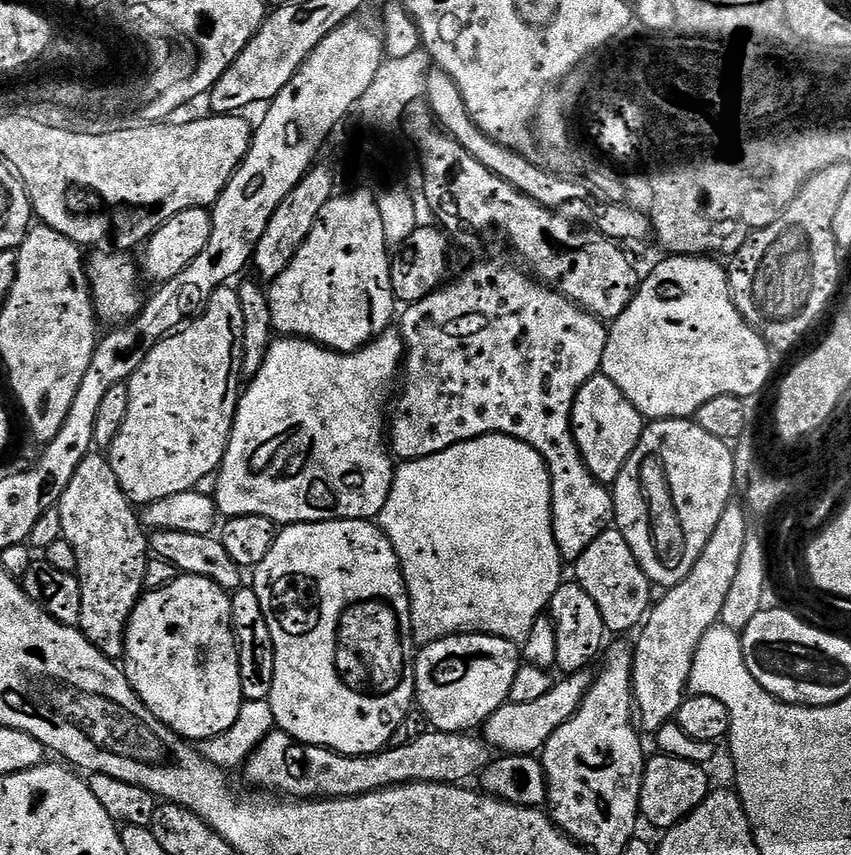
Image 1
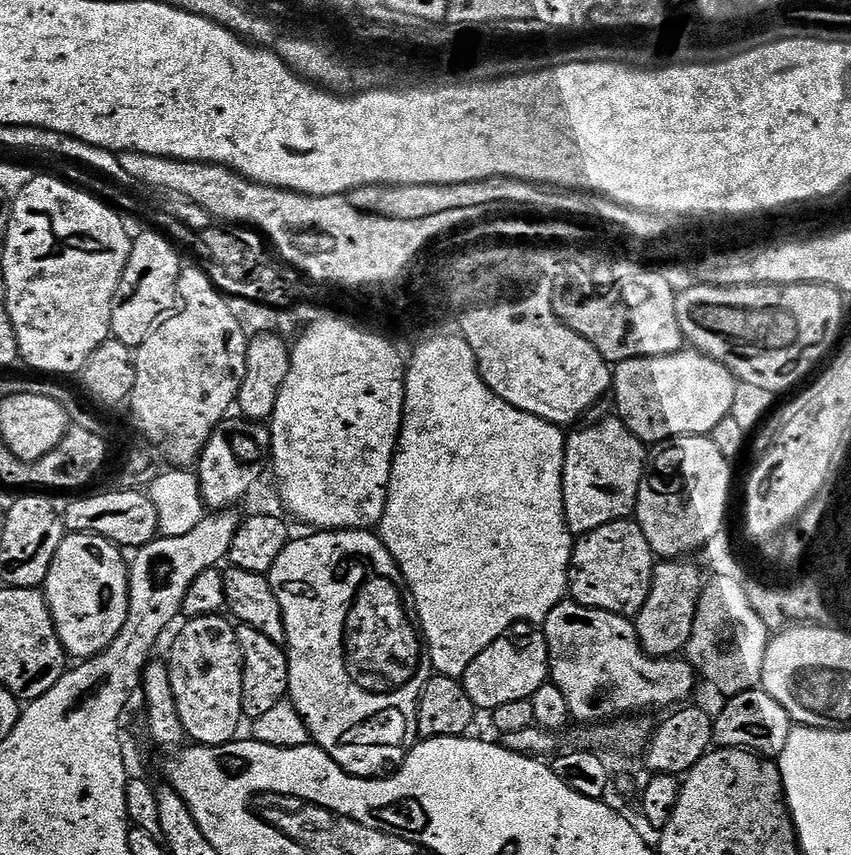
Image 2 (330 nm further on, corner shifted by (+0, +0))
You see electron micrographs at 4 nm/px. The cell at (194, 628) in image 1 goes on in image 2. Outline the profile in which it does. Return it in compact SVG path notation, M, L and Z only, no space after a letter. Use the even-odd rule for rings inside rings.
M217 614L214 616L199 616L193 620L185 619L184 629L176 636L176 641L172 644L172 653L166 657L168 665L168 673L170 674L170 686L174 686L174 702L178 702L178 714L182 718L182 726L184 727L187 739L198 744L208 744L213 748L219 744L231 744L237 739L236 731L240 728L240 720L244 716L242 710L242 670L244 663L240 657L240 647L238 646L238 638L236 637L236 628L231 619L223 620L223 615Z

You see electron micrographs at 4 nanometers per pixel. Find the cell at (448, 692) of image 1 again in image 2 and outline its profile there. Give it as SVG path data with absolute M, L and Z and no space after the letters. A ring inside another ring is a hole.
M501 638L490 642L470 666L466 666L466 674L462 683L466 694L470 694L470 702L474 702L477 709L491 710L498 706L506 706L506 702L531 700L539 688L549 679L548 647L543 638L536 638L525 648L519 648L509 638Z

